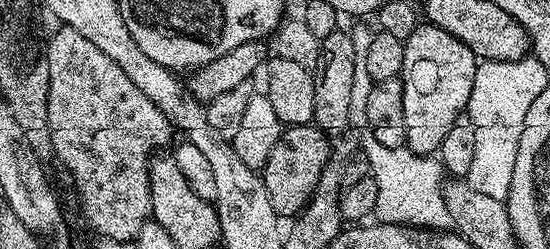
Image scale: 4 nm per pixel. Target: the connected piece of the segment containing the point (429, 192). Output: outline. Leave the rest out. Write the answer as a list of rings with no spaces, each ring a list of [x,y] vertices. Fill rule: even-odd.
[[[369,131],[361,134],[360,151],[378,185],[378,200],[372,214],[377,222],[436,231],[448,231],[455,226],[446,209],[443,190],[446,172],[441,161],[419,155],[406,145],[383,145]]]

